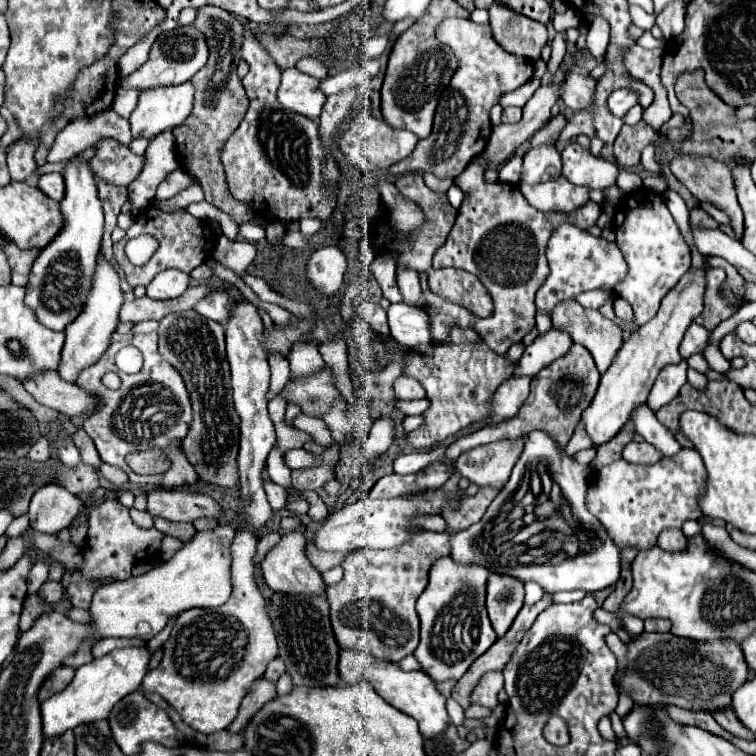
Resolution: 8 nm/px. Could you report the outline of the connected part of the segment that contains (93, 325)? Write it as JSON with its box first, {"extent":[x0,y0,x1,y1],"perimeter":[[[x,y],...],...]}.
{"extent":[60,249,124,381],"perimeter":[[[102,249],[98,253],[96,259],[96,271],[92,275],[92,289],[86,297],[84,309],[82,313],[64,329],[66,333],[66,343],[62,349],[62,371],[60,377],[64,381],[76,381],[78,371],[82,371],[82,367],[94,365],[110,347],[112,343],[112,335],[116,333],[118,325],[120,325],[120,307],[124,303],[124,293],[120,289],[120,277],[116,273],[116,269],[106,261],[106,257],[102,255]]]}

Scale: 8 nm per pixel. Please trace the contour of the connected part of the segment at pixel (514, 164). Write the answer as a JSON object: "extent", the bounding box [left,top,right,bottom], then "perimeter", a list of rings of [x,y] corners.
{"extent":[498,154,523,185],"perimeter":[[[514,154],[498,171],[499,181],[517,185],[522,170],[523,158]]]}

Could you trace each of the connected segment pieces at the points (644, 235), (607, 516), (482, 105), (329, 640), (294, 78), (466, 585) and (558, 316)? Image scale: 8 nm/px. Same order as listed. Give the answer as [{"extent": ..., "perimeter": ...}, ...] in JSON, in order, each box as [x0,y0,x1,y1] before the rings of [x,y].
[{"extent":[614,191,690,325],"perimeter":[[[638,191],[620,205],[614,215],[614,233],[616,245],[628,263],[628,273],[614,287],[614,293],[632,305],[634,323],[644,325],[656,315],[662,297],[690,269],[690,249],[666,207],[666,199],[654,191]]]},{"extent":[586,449,706,551],"perimeter":[[[680,449],[674,457],[664,457],[654,465],[634,465],[618,459],[594,473],[594,479],[586,491],[586,507],[594,517],[600,519],[600,523],[606,527],[608,537],[616,543],[618,549],[634,547],[638,551],[646,551],[656,545],[662,529],[682,529],[684,521],[702,517],[698,499],[706,493],[706,479],[703,460],[694,449]]]},{"extent":[390,19,534,179],"perimeter":[[[444,19],[436,27],[436,41],[452,49],[458,59],[458,67],[438,99],[430,137],[418,141],[416,151],[408,159],[390,167],[390,177],[406,173],[432,173],[440,179],[456,179],[488,143],[492,131],[490,109],[502,95],[522,87],[534,75],[534,63],[504,51],[496,43],[490,25],[478,25],[470,19]]]},{"extent":[266,591,338,687],"perimeter":[[[326,591],[314,597],[272,593],[266,603],[266,613],[278,633],[278,657],[286,663],[286,673],[294,685],[302,687],[332,687],[338,685],[338,643],[328,619]]]},{"extent":[278,69,326,121],"perimeter":[[[286,69],[282,73],[278,99],[286,109],[298,111],[314,121],[320,117],[326,103],[326,95],[320,91],[320,81],[298,69]]]},{"extent":[414,557,496,681],"perimeter":[[[450,557],[438,559],[430,569],[430,583],[416,601],[422,631],[414,657],[434,681],[460,679],[466,669],[496,641],[484,603],[488,575],[490,573],[480,567],[458,567]]]},{"extent":[552,299,624,373],"perimeter":[[[566,299],[564,303],[558,303],[558,305],[554,307],[552,325],[558,327],[558,329],[568,331],[568,333],[572,335],[574,343],[586,347],[586,349],[592,353],[592,357],[594,357],[596,367],[598,367],[600,373],[604,373],[606,367],[610,367],[614,355],[618,353],[618,347],[622,347],[622,341],[624,341],[624,339],[622,339],[622,331],[620,331],[620,327],[618,327],[614,321],[602,317],[602,315],[600,315],[598,311],[594,311],[594,309],[584,309],[584,307],[582,307],[580,303],[576,303],[574,299]]]}]

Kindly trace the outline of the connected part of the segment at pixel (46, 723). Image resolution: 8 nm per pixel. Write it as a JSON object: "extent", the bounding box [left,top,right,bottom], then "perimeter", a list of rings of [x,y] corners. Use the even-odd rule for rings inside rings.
{"extent":[40,647,150,739],"perimeter":[[[128,647],[128,649],[116,649],[104,655],[102,659],[94,659],[92,663],[76,669],[74,679],[66,689],[40,703],[44,739],[60,737],[64,731],[74,729],[82,723],[94,723],[106,719],[112,707],[122,697],[138,689],[142,677],[148,671],[148,663],[150,663],[150,653],[146,651],[146,647]]]}

